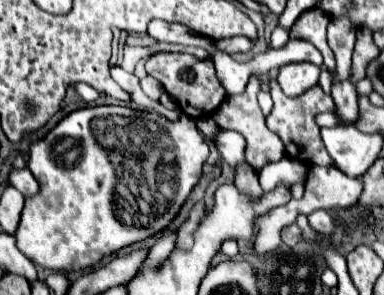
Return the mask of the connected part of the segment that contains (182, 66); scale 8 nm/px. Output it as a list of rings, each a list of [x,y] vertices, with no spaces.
[[[157,52],[151,54],[147,64],[147,74],[157,78],[165,92],[175,100],[177,108],[191,118],[203,118],[209,116],[217,110],[217,106],[223,102],[225,98],[225,90],[221,90],[221,84],[217,82],[215,76],[215,68],[213,62],[207,60],[199,60],[193,54],[183,54],[183,52]]]

